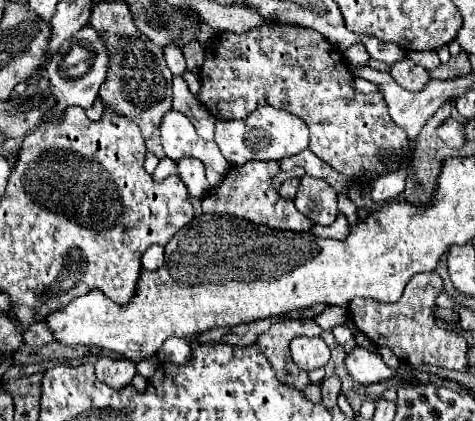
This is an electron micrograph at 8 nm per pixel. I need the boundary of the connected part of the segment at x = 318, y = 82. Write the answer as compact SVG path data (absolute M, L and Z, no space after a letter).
M259 26L259 28L253 28L253 30L249 30L249 32L243 32L243 34L235 34L235 32L221 32L221 34L217 34L217 38L207 46L207 50L205 50L205 62L203 62L203 66L201 66L201 72L199 72L199 76L201 76L201 92L197 94L197 100L203 104L203 106L207 106L207 110L213 114L213 116L217 116L219 120L239 120L239 118L245 118L245 116L249 116L257 106L265 106L265 104L269 104L269 106L273 106L273 108L281 108L281 110L285 110L285 112L289 112L289 114L295 114L295 116L299 116L305 124L307 124L307 128L309 128L309 150L317 156L317 158L321 158L323 162L327 162L327 164L331 164L337 172L341 172L341 174L345 174L345 176L349 176L351 180L365 180L365 182L371 182L371 180L375 180L377 176L381 176L381 174L385 174L385 166L381 164L381 154L393 154L393 152L403 152L403 148L407 146L407 142L409 142L409 138L407 138L407 134L403 132L403 128L397 128L397 124L391 120L391 116L389 116L389 112L387 112L387 104L385 104L385 100L383 100L383 94L381 92L373 92L373 94L359 94L359 92L355 92L353 88L351 88L351 80L353 80L353 74L347 70L347 64L345 64L345 58L343 58L343 54L339 52L339 50L335 50L335 46L331 46L319 32L315 32L315 30L311 30L311 28L303 28L303 26Z

